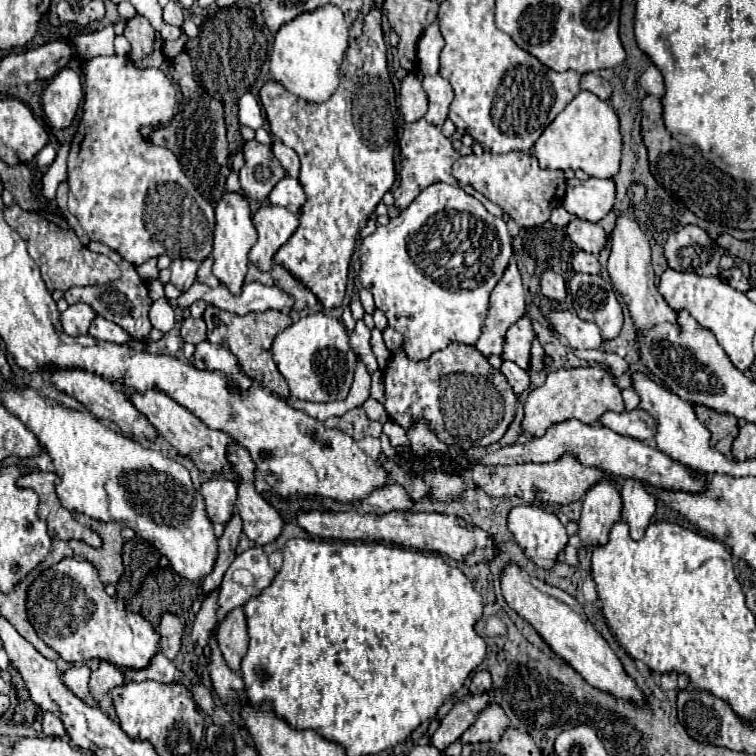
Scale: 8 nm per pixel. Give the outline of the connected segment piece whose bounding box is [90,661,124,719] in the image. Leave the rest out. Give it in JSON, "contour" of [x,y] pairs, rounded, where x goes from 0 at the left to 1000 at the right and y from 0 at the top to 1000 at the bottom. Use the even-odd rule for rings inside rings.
{"contour":[[[135,874],[132,882],[127,888],[122,888],[122,896],[119,896],[119,917],[122,922],[130,927],[130,935],[148,951],[153,951],[153,943],[151,943],[151,933],[143,922],[143,914],[161,906],[164,903],[164,893],[156,882],[146,880],[143,874]]]}

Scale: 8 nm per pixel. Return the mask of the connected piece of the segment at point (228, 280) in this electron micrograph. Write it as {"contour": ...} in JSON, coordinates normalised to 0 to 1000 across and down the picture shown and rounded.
{"contour":[[[299,255],[294,266],[286,271],[286,303],[283,303],[283,351],[280,361],[286,369],[304,382],[307,390],[317,390],[320,374],[328,358],[328,332],[339,321],[339,303],[333,298],[333,282],[328,274],[328,266],[317,255]]]}

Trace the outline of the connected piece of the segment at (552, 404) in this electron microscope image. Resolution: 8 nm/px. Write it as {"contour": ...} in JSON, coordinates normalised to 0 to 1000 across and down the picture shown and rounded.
{"contour":[[[762,485],[762,488],[741,488],[728,491],[722,499],[722,507],[717,512],[709,512],[701,517],[693,533],[693,554],[690,567],[693,573],[704,578],[717,578],[728,562],[765,554],[770,560],[788,560],[802,544],[825,544],[825,530],[820,522],[820,515],[812,509],[812,501],[807,493],[791,488],[791,485]]]}

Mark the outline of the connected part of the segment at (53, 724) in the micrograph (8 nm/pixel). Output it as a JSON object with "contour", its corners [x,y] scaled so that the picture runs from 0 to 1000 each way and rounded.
{"contour":[[[58,943],[56,964],[58,964],[58,970],[66,972],[66,975],[85,975],[85,972],[87,972],[87,964],[85,964],[82,954],[79,954],[71,943]]]}

